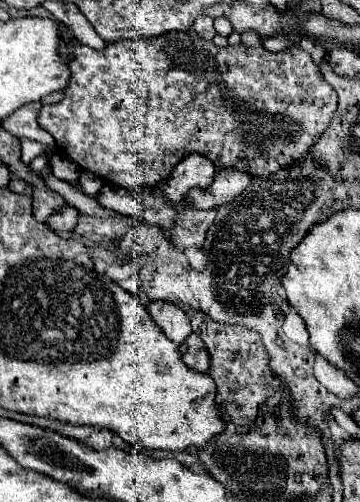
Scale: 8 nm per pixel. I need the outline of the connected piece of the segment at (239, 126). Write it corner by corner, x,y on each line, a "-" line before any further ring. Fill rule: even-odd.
174,31
174,33
164,33
162,37
152,37
152,39
128,39
128,41
116,41
110,43
104,51
96,51
90,49
82,43
78,43
76,39
70,39
68,49
62,47
62,53
74,53
74,59
70,61
70,85
66,87
66,97
56,103
56,105
44,105
40,109
38,115
38,123
42,125
42,129
46,129
56,145
60,147
62,153
66,153
66,157
70,161
74,161
76,165
80,165
84,171
92,171
94,175
108,179
114,185
126,187
126,189
142,189
142,187
154,187
158,183
162,183
166,177
170,177
172,169
190,153
200,153
204,157
208,157
216,171
222,169
236,169
236,171
244,171
250,177
270,177
280,169
288,169
290,165
304,161
304,157
310,153
310,147
320,139
320,135
326,131
326,127
330,125
330,119
336,111
336,91
324,81
320,67
312,61
312,57
298,47
290,47
286,51
280,53
272,53
264,47
246,47
246,45
238,45
238,47
216,47
212,41
194,37
194,33
186,33
186,31

